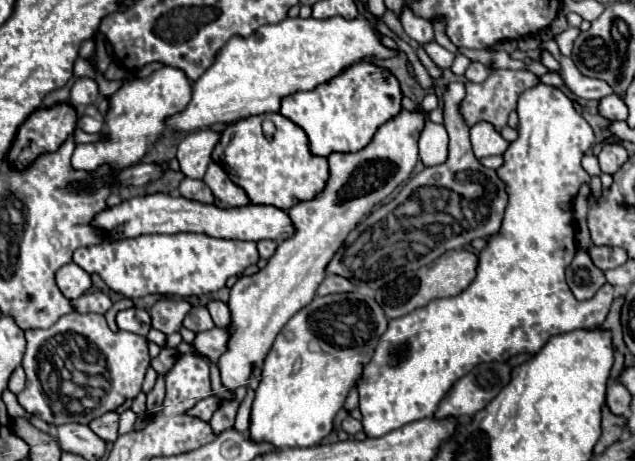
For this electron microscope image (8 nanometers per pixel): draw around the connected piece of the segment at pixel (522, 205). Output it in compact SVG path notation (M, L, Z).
M537 83L519 95L517 113L519 137L503 153L505 163L501 169L497 169L509 193L503 227L495 237L489 239L489 247L479 253L477 277L465 291L455 297L433 299L425 307L389 321L389 329L381 335L373 359L367 363L357 385L359 409L367 437L381 437L411 421L431 417L451 385L469 373L475 365L491 363L493 359L507 361L517 353L537 353L549 337L579 327L599 327L609 313L613 285L605 283L603 289L595 293L595 297L577 301L565 281L565 267L571 263L571 255L577 249L569 201L579 191L579 187L591 179L581 167L581 157L595 143L593 129L573 109L571 99L561 89L549 87L545 83Z

